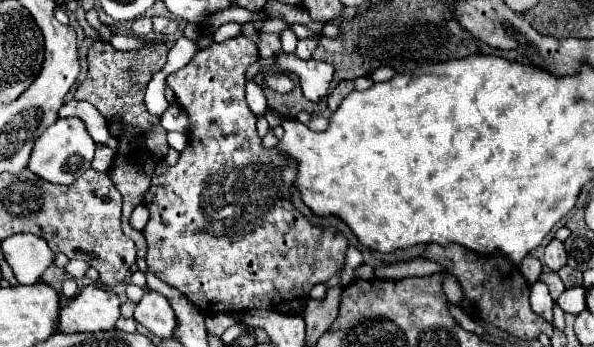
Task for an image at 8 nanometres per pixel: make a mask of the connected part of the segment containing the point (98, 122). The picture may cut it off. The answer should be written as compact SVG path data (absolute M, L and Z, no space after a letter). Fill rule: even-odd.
M70 100L60 108L60 116L62 118L80 118L86 128L88 134L94 138L96 144L106 144L114 153L117 153L119 142L117 139L110 136L108 132L108 120L90 104L90 102L78 102L78 100Z

